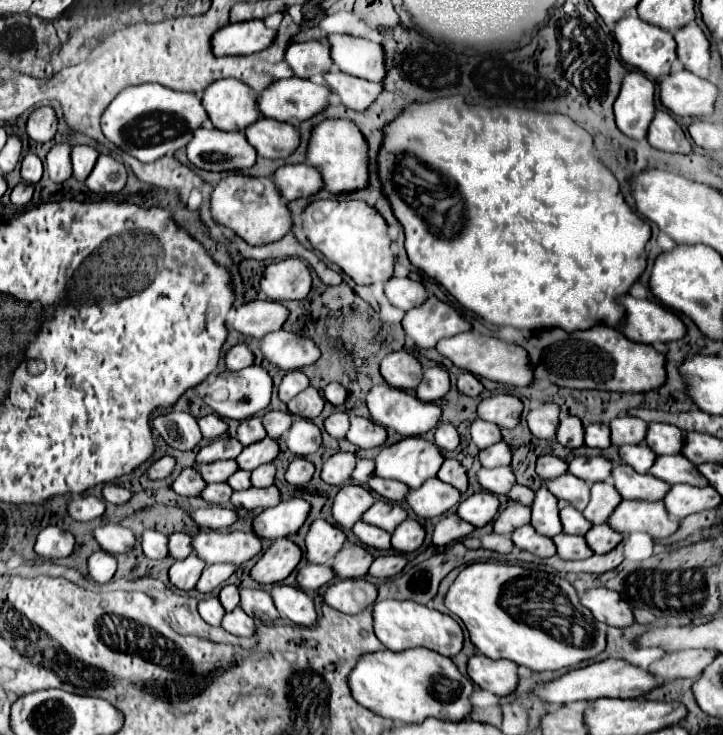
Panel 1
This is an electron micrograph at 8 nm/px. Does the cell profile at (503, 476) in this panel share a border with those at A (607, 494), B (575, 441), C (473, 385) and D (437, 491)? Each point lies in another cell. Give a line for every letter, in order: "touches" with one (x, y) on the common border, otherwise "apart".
A: apart
B: apart
C: apart
D: apart

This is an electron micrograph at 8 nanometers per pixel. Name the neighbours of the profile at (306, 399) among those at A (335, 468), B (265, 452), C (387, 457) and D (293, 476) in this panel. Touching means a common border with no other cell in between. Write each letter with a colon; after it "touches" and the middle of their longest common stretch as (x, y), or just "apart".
A: apart
B: apart
C: apart
D: apart

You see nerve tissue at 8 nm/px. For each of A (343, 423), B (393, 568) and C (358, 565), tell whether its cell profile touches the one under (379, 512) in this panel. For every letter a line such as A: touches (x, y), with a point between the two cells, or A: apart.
A: apart
B: apart
C: apart

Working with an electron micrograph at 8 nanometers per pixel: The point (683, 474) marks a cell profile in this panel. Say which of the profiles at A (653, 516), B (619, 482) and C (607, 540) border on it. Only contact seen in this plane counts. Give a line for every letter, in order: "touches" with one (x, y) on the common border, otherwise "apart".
A: apart
B: touches (659, 478)
C: apart

